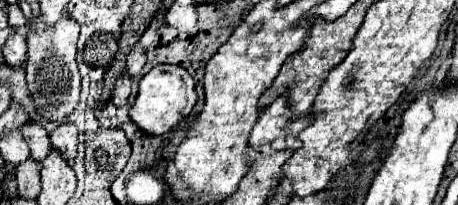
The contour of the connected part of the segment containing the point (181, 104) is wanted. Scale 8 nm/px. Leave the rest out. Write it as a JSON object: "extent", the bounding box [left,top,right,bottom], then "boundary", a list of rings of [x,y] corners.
{"extent":[128,64,196,136],"boundary":[[[158,64],[148,74],[142,76],[138,84],[138,96],[130,106],[128,114],[144,132],[160,136],[172,130],[182,118],[186,118],[192,112],[194,104],[196,104],[196,90],[188,70],[172,64]]]}

